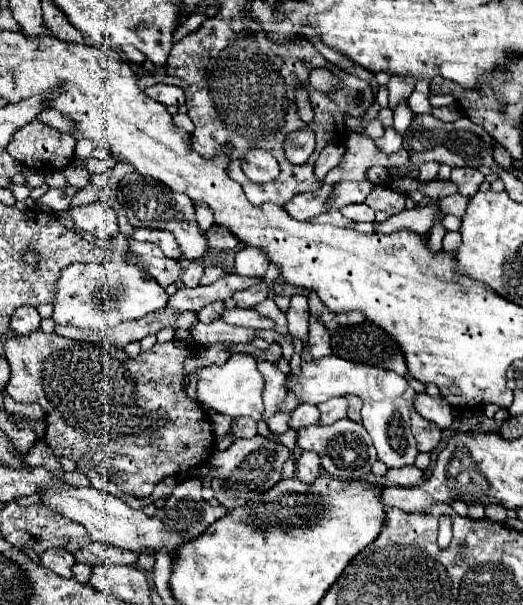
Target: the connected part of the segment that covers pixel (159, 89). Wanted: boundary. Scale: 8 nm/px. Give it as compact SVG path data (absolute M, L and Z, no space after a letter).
M165 83L153 85L153 87L147 87L145 93L151 99L155 99L155 101L159 101L163 105L183 105L185 103L183 89L181 87L175 87L175 85L165 85Z

